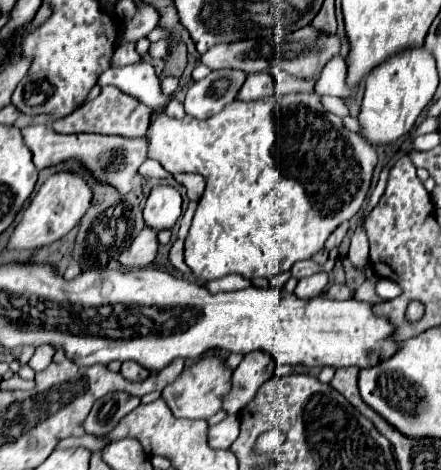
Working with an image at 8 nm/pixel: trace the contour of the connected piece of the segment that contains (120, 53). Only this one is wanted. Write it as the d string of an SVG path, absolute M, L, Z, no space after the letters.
M126 43L116 47L112 56L111 67L122 67L140 60L141 56L136 51L135 43Z

